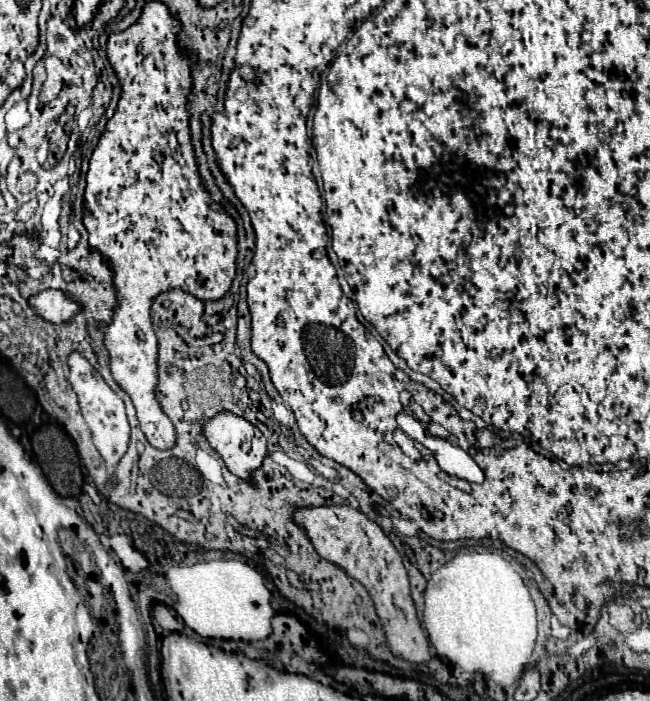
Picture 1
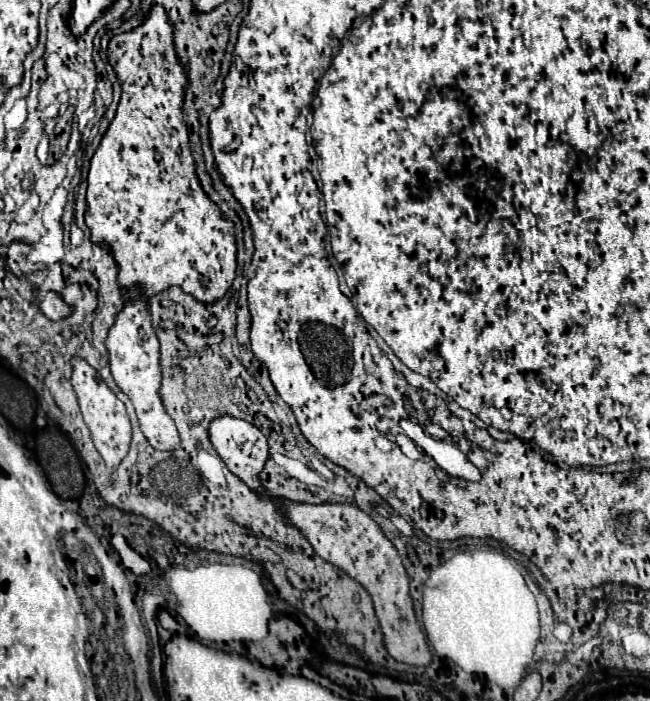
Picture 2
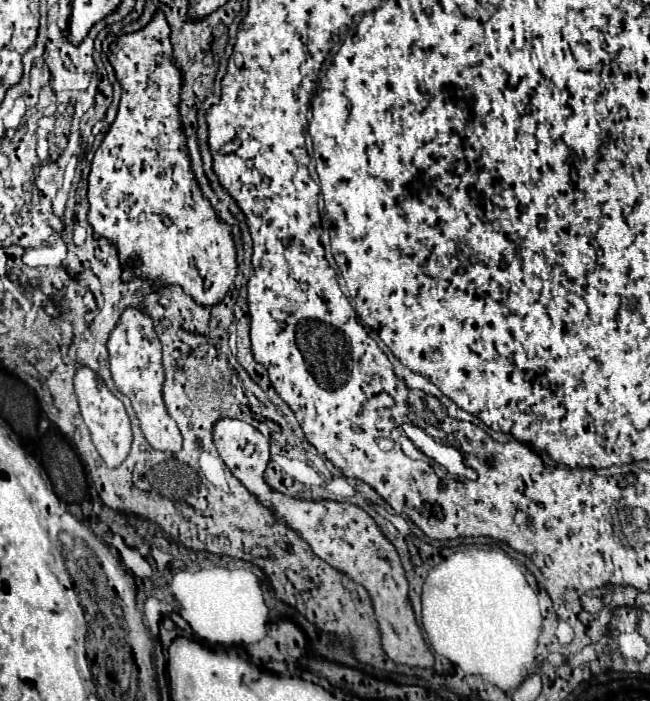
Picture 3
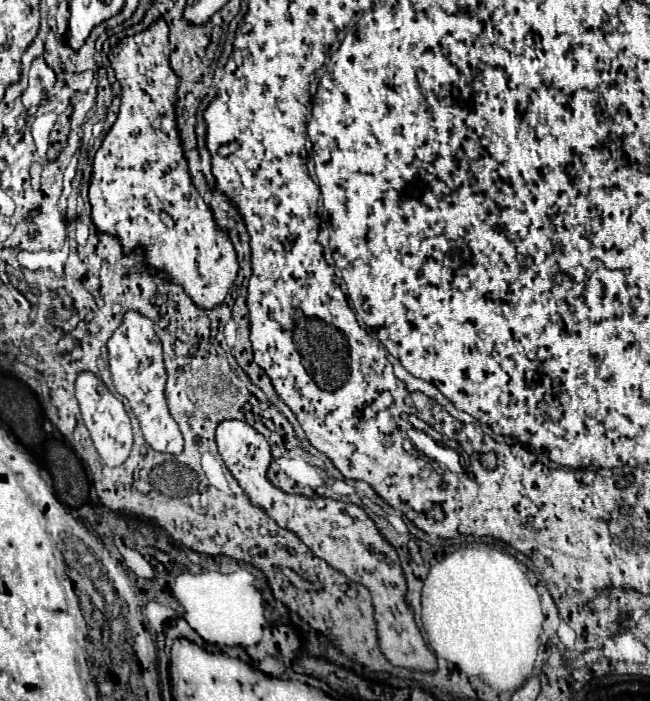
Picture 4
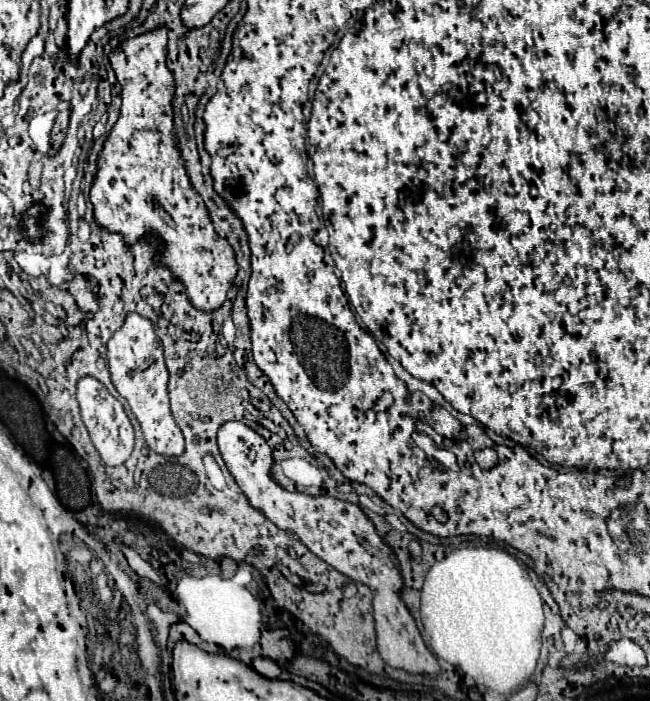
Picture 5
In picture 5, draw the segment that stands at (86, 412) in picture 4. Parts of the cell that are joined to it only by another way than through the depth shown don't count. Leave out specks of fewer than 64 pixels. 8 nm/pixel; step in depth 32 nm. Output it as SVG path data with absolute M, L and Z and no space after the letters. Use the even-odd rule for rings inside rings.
M80 378L78 380L78 404L80 404L80 412L82 412L82 420L90 432L92 444L98 450L100 458L104 460L106 466L120 466L124 464L132 450L134 450L134 428L124 412L124 406L96 380L96 378Z

